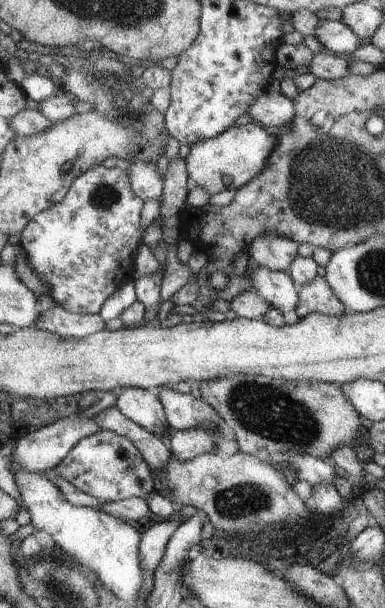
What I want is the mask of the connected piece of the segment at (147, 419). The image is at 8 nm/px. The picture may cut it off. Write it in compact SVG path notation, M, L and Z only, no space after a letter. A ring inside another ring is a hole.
M125 386L117 389L116 407L121 410L123 416L143 426L155 436L168 438L173 431L163 405L154 390L137 388L137 386Z

